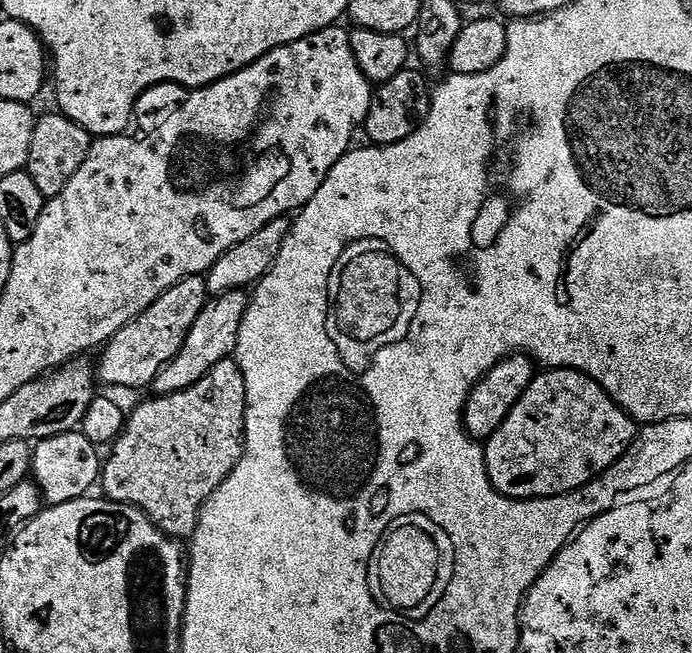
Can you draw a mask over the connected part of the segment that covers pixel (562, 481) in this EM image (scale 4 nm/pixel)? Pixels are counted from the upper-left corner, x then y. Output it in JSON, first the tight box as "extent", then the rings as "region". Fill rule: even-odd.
{"extent":[483,368,638,500],"region":[[[549,368],[541,373],[541,376],[540,373],[533,375],[531,386],[510,410],[502,426],[498,426],[496,433],[483,445],[490,482],[511,500],[561,496],[586,486],[619,462],[638,435],[636,421],[613,402],[594,378],[573,368]]]}

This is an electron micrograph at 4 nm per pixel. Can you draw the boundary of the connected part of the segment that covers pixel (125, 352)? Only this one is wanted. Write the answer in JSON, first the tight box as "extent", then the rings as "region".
{"extent":[98,276,209,388],"region":[[[191,276],[180,280],[158,302],[132,320],[118,334],[114,334],[107,344],[103,345],[98,364],[98,380],[101,385],[109,384],[112,388],[145,388],[154,381],[156,375],[175,358],[186,342],[186,334],[194,326],[198,314],[209,302],[208,282],[204,276]]]}

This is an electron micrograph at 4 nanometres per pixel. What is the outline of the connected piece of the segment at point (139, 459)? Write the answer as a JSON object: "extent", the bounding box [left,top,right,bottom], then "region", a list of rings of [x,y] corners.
{"extent":[102,358,248,542],"region":[[[229,358],[218,362],[218,366],[214,366],[206,374],[206,378],[194,382],[194,386],[169,396],[156,396],[151,399],[146,401],[145,404],[138,405],[133,412],[131,409],[124,425],[124,433],[116,439],[115,444],[111,445],[109,452],[112,453],[106,456],[102,464],[103,495],[107,499],[113,500],[115,504],[129,504],[138,510],[142,510],[167,536],[184,542],[196,533],[196,528],[200,525],[200,510],[204,507],[204,502],[210,498],[210,494],[214,494],[214,490],[218,490],[218,486],[222,486],[222,482],[234,470],[234,466],[238,466],[238,462],[244,457],[246,451],[244,446],[244,419],[246,418],[246,406],[248,405],[246,402],[246,382],[242,370],[236,365],[235,359]]]}

